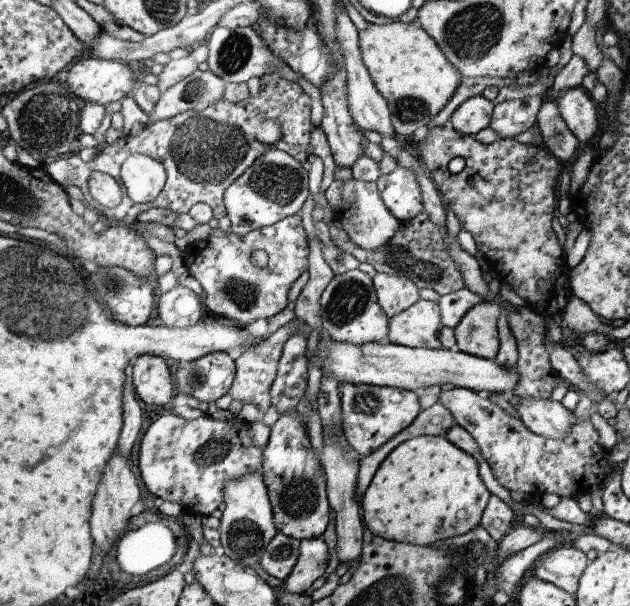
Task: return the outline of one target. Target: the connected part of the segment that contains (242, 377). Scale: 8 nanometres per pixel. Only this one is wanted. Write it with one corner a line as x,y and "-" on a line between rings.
295,317
288,324
278,328
268,339
263,339
260,344
250,346
248,350
235,355
235,382
230,390
230,396
232,396
233,400
240,401
243,404
254,404
264,413
267,412
271,406
270,390
276,379
279,360
283,352
283,344
289,340
293,334
292,332
297,330
300,324
302,325
304,322
300,318

